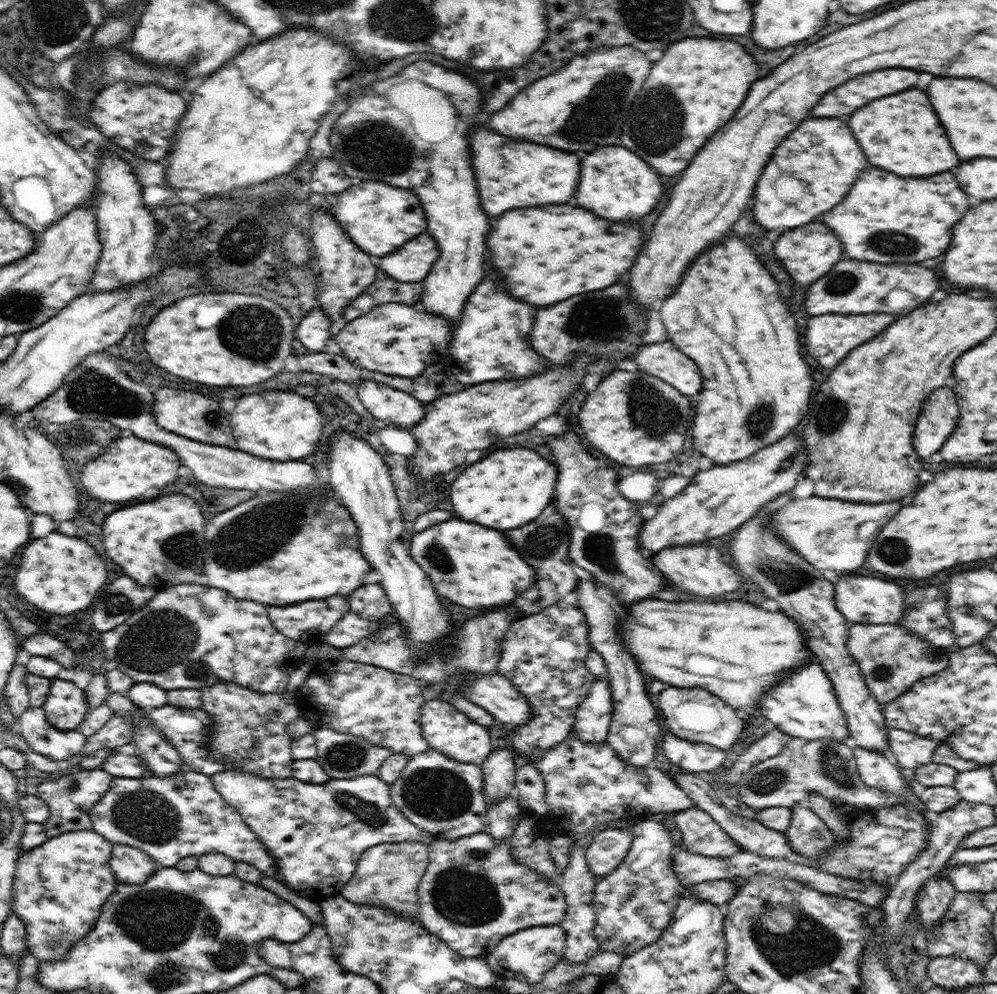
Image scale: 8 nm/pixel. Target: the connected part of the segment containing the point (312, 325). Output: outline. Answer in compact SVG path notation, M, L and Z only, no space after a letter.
M319 307L312 309L295 327L295 338L310 352L322 352L330 336L330 319Z

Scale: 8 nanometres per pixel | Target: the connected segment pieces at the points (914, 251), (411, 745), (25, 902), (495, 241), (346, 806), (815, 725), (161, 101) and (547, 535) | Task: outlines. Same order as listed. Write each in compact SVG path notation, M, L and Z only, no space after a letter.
M868 168L858 176L846 200L842 200L842 204L834 206L830 212L822 214L820 220L826 226L830 226L834 234L840 238L840 242L844 244L842 258L856 258L856 260L882 262L882 264L890 264L890 262L916 264L946 252L952 240L952 228L968 212L968 206L970 206L968 196L964 194L954 174L950 172L940 172L938 176L926 176L926 178L902 178L882 168Z
M330 658L313 666L312 674L297 689L295 702L314 730L327 725L340 734L360 736L392 753L411 757L429 749L420 724L420 709L425 702L422 687L412 676L373 664Z
M77 830L46 839L32 850L22 851L13 880L13 912L27 932L27 950L39 961L62 960L75 942L82 940L100 917L103 904L118 884L110 866L113 844L90 830Z
M548 204L546 208L524 208L504 212L498 218L496 228L488 234L486 246L490 250L490 264L506 280L510 296L534 306L550 306L574 294L602 290L616 284L620 276L628 272L640 252L642 230L638 222L610 222L602 220L600 216L594 216L586 208L572 208L568 204Z
M226 769L214 774L212 783L222 798L234 807L248 828L258 835L263 846L275 860L279 880L298 896L319 903L339 894L356 870L361 854L372 846L392 842L423 842L430 844L433 835L412 824L393 803L390 786L377 775L331 779L324 784L309 784L293 777L264 779L252 772Z
M817 662L798 666L784 674L778 684L772 686L760 699L760 715L774 723L789 738L834 739L841 743L850 739L846 717L840 709L834 686Z
M118 82L98 94L92 104L90 118L100 128L100 132L120 148L134 152L142 159L158 162L168 154L174 132L178 130L180 118L186 108L188 104L180 94L170 92L162 86Z
M554 504L546 506L542 516L532 520L532 524L526 524L518 530L508 530L506 536L514 542L522 560L526 560L534 568L534 574L536 574L534 586L527 588L520 598L514 600L514 604L516 604L516 608L521 615L538 614L558 601L574 602L575 588L580 578L576 576L570 565L572 564L569 557L570 527L564 518L556 512Z

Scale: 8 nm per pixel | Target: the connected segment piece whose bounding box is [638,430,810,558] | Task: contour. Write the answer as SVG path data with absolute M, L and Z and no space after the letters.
M796 430L792 435L788 435L788 438L782 438L779 442L762 448L746 460L738 460L734 464L731 462L726 466L713 465L709 470L698 471L693 481L686 485L682 492L676 493L676 496L670 500L664 500L660 503L658 513L652 519L643 521L638 537L641 550L650 558L652 554L668 546L697 545L698 542L708 542L712 538L734 531L752 518L763 506L791 492L795 481L802 474L807 474L809 462L809 452L802 442L799 430Z

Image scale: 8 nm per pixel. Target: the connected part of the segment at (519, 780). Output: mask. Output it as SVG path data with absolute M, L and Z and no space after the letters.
M532 762L519 763L515 776L515 794L521 804L539 817L547 816L548 805L545 803L546 789L540 771Z

